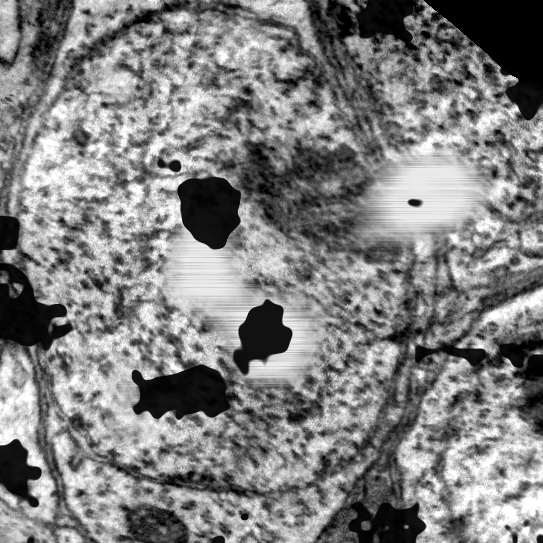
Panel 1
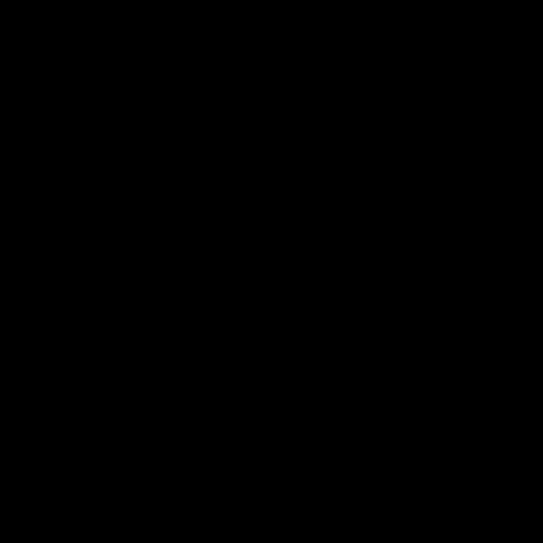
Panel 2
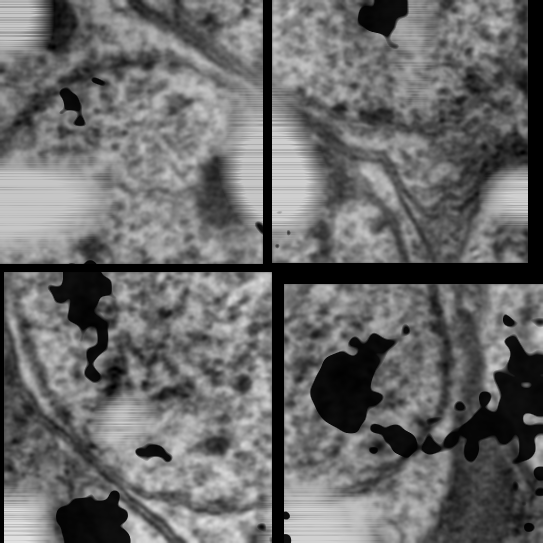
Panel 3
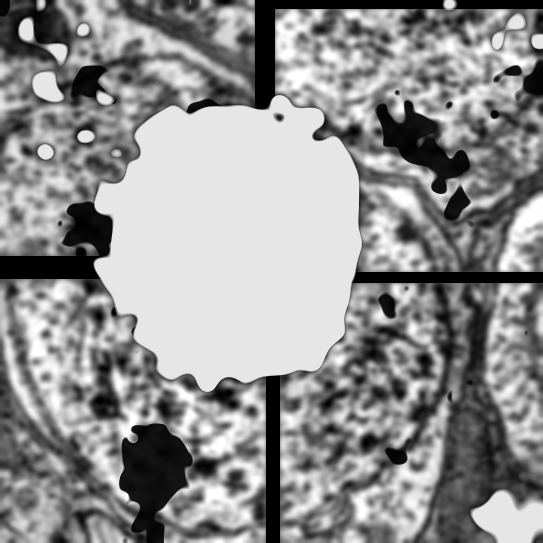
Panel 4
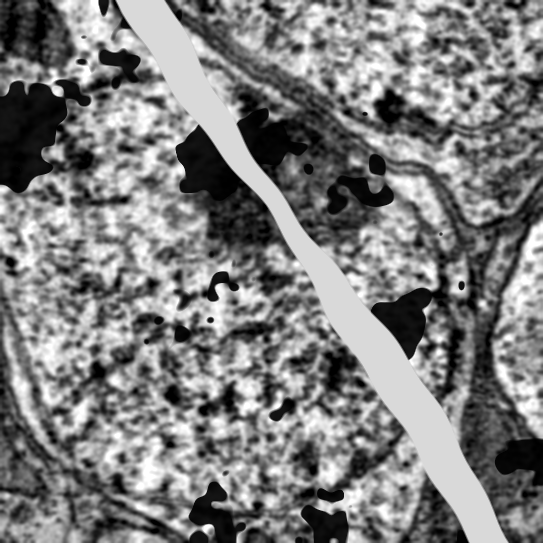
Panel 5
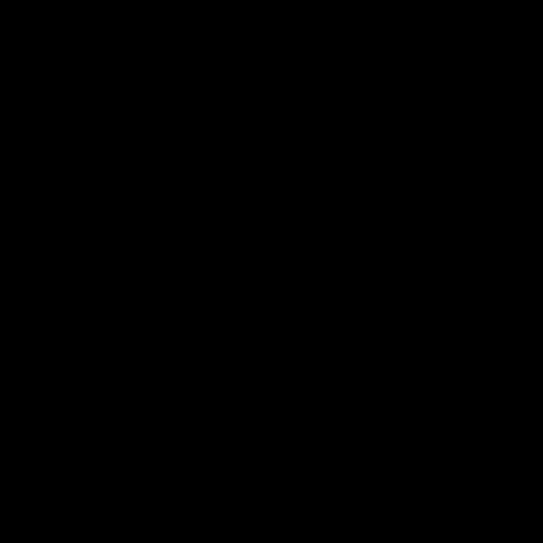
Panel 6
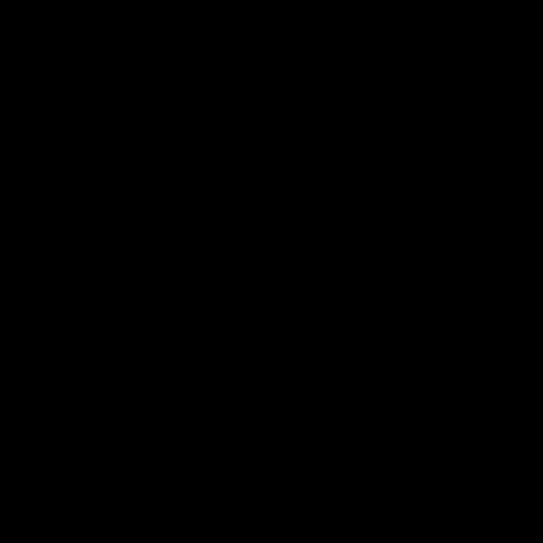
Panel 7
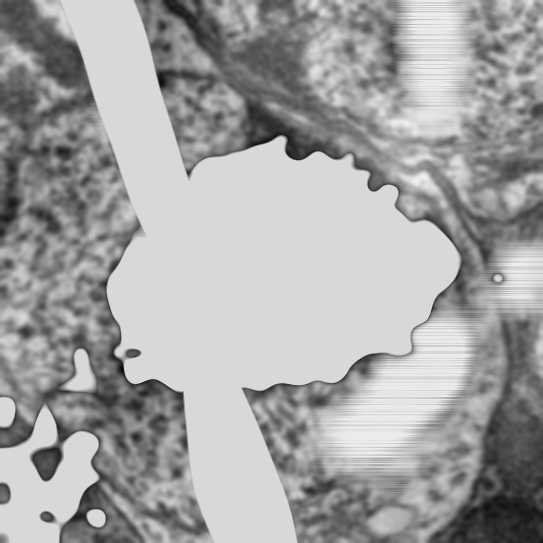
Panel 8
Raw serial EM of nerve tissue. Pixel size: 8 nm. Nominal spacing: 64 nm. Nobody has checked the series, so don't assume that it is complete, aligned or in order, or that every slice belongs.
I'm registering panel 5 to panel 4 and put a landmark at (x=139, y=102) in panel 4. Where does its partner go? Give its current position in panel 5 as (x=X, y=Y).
(x=146, y=121)

